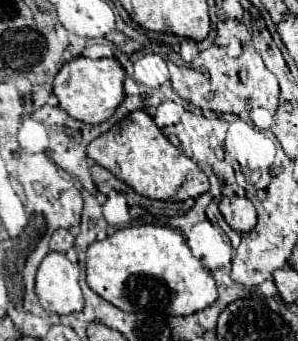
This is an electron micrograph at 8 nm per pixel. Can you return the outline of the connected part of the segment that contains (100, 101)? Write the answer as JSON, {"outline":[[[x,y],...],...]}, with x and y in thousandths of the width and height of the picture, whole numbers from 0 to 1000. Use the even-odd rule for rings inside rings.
{"outline":[[[262,164],[221,182],[201,199],[201,211],[181,223],[174,270],[195,287],[201,317],[215,317],[242,346],[289,364],[336,364],[362,352],[416,293],[409,240],[416,240],[416,205],[389,170],[302,176],[302,170]]]}

